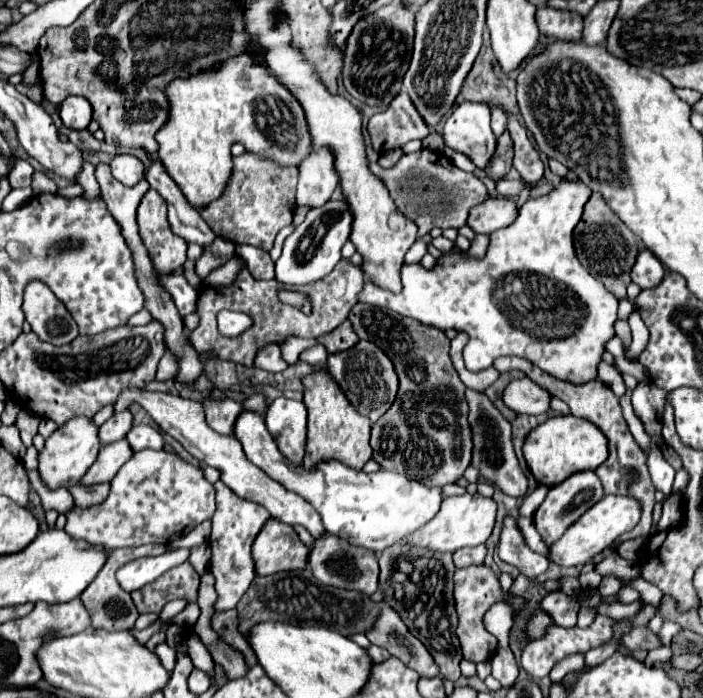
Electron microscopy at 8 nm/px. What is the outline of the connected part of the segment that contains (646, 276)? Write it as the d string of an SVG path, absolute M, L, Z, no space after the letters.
M640 246L636 264L634 264L632 272L630 272L630 278L640 288L650 288L650 286L662 282L662 278L664 278L664 266L662 266L662 262L646 246Z

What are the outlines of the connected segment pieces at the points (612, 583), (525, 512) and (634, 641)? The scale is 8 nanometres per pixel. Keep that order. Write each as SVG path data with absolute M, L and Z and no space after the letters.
M606 576L606 578L602 578L602 582L600 582L598 590L600 590L600 594L602 594L602 596L616 594L616 592L620 590L620 582L618 582L618 578L614 578L614 576Z
M538 486L534 492L530 492L530 494L522 500L522 506L519 507L520 516L533 517L534 512L538 510L538 506L544 502L548 490L550 490L550 486Z
M636 626L630 634L622 638L622 646L628 650L654 650L660 646L660 638L646 626Z

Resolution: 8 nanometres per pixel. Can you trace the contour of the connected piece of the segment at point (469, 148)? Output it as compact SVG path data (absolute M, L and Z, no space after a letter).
M462 102L444 124L446 146L468 156L478 168L486 168L494 154L496 136L490 128L486 102Z

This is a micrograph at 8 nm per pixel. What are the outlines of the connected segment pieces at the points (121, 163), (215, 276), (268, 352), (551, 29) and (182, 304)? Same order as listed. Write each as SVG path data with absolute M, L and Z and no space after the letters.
M120 154L112 162L112 176L122 182L124 186L134 186L144 178L144 162L132 154Z
M234 256L228 264L224 264L222 268L214 270L208 278L204 278L204 282L212 284L212 286L224 286L226 282L232 282L234 274L238 274L238 262L244 262L244 260L238 258L238 256Z
M266 346L266 350L262 350L262 354L258 354L258 358L256 358L256 366L262 370L268 370L268 372L282 372L290 364L282 358L282 354L276 346Z
M540 6L536 10L536 22L542 34L556 38L556 40L580 40L582 38L582 28L584 28L584 18L578 12L568 12L568 10L554 10L548 6Z
M162 274L160 284L172 296L172 300L182 316L188 316L190 312L194 312L194 288L188 284L188 280L184 276Z

